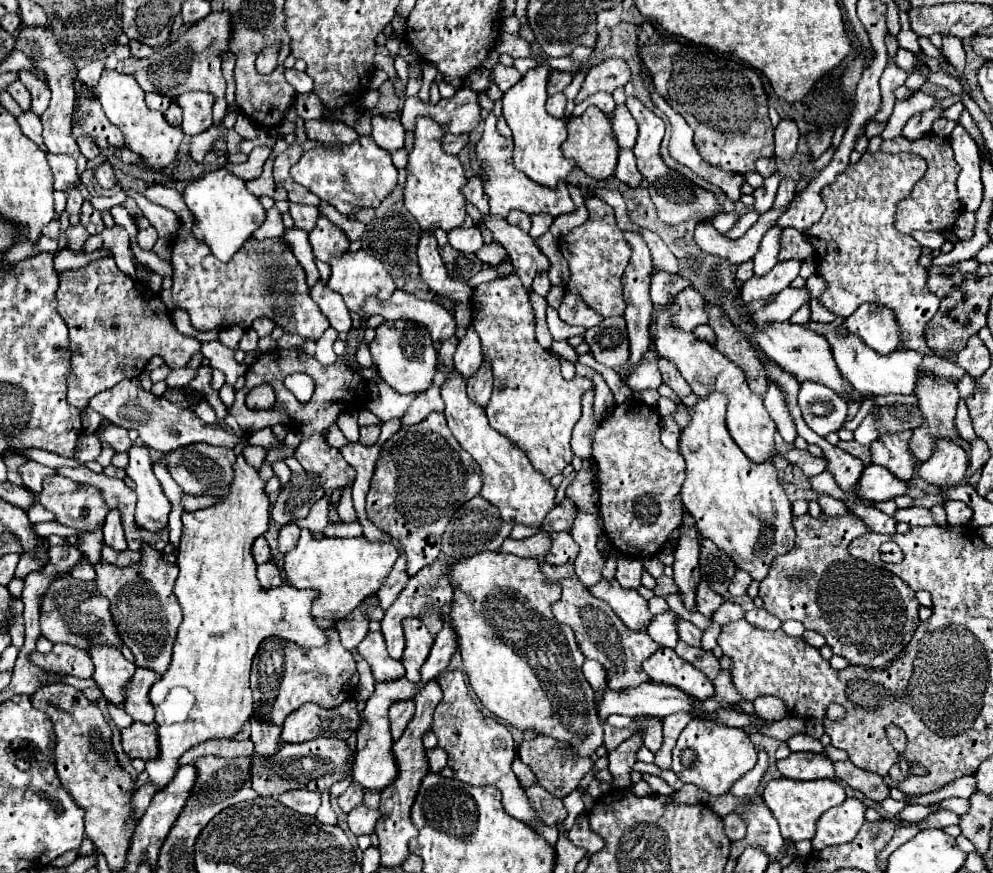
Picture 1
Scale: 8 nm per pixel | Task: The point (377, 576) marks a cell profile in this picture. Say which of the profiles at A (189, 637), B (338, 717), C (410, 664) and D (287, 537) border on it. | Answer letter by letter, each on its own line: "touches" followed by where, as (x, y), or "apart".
A: touches (309, 589)
B: apart
C: apart
D: touches (296, 543)

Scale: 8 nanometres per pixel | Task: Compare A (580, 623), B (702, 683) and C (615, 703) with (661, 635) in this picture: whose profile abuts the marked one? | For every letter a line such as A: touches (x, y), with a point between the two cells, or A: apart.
A: touches (652, 637)
B: touches (667, 647)
C: apart

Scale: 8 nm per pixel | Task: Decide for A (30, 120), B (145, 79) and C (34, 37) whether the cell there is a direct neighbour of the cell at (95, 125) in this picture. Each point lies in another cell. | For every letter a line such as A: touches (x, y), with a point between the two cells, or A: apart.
A: apart
B: apart
C: touches (73, 119)

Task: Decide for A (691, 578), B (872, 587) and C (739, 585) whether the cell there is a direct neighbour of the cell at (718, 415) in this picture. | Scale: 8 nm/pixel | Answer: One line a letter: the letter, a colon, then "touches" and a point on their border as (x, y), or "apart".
A: touches (693, 522)
B: touches (785, 552)
C: touches (746, 571)

